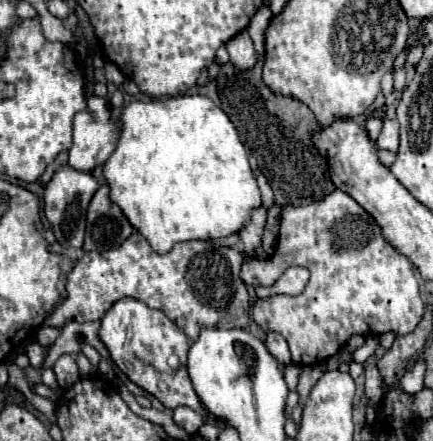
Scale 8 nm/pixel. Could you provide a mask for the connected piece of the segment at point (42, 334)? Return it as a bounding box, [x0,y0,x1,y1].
[38,327,60,347]

